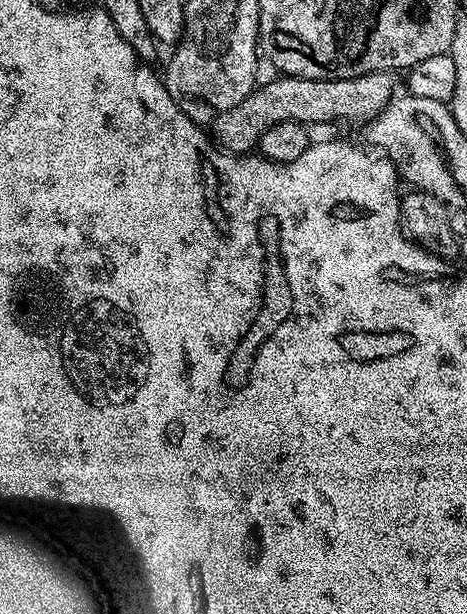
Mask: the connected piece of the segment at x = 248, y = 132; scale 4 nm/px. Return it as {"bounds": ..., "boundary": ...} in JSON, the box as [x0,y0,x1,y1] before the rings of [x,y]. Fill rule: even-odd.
{"bounds":[210,72,397,154],"boundary":[[[371,72],[362,74],[358,78],[345,80],[303,80],[300,76],[281,75],[276,78],[280,80],[272,80],[269,84],[261,83],[253,88],[249,96],[242,98],[242,102],[238,102],[238,106],[234,106],[230,111],[219,113],[215,117],[216,121],[213,122],[212,128],[210,127],[210,132],[215,143],[225,153],[248,154],[259,145],[264,132],[270,130],[275,124],[287,120],[295,120],[305,126],[324,124],[327,120],[361,120],[361,122],[375,120],[376,115],[394,99],[394,93],[397,91],[395,90],[396,78],[391,72]]]}

